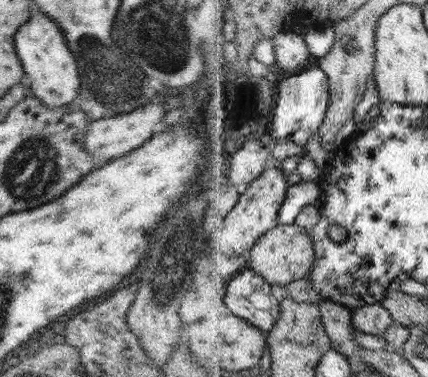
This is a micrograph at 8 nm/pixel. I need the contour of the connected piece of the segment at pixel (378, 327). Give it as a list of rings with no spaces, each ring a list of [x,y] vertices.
[[[383,304],[368,305],[353,311],[353,326],[357,328],[354,332],[361,331],[383,338],[388,326],[392,326],[395,321]]]

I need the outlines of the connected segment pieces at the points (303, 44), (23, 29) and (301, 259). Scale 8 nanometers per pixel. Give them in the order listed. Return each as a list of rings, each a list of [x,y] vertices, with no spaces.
[[[280,32],[274,37],[274,40],[277,64],[291,74],[304,71],[302,66],[313,57],[304,35],[297,32]]]
[[[34,14],[24,26],[20,26],[16,34],[16,52],[24,72],[30,76],[32,93],[48,108],[60,108],[78,99],[81,82],[76,59],[70,52],[62,28],[46,14]]]
[[[281,224],[260,238],[250,253],[250,267],[281,289],[290,282],[309,276],[315,268],[317,258],[316,241],[308,230],[295,224]]]

